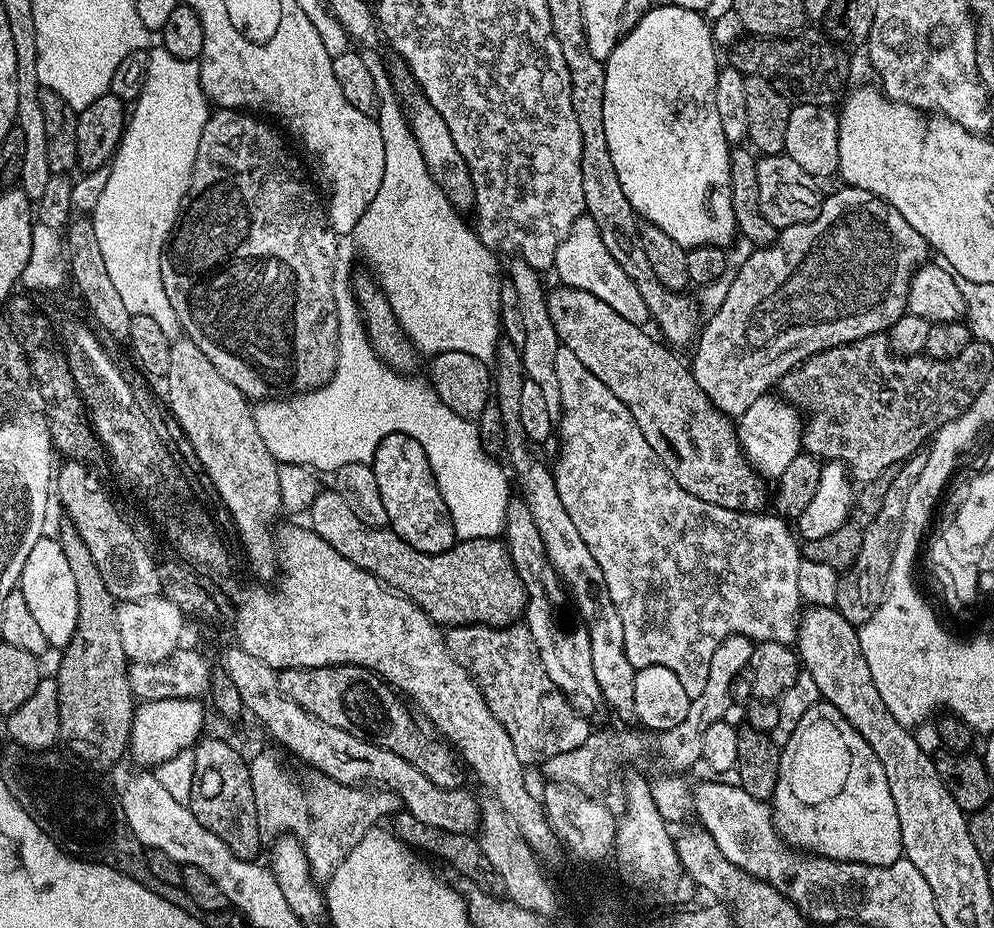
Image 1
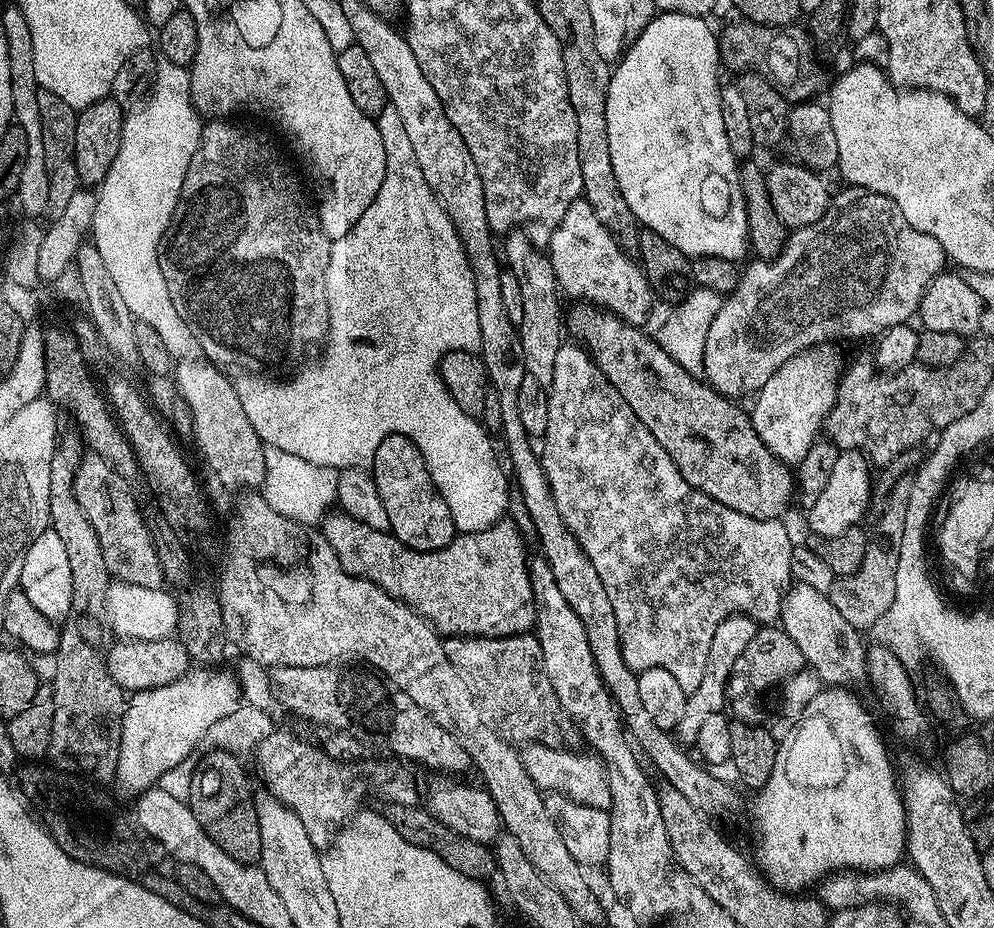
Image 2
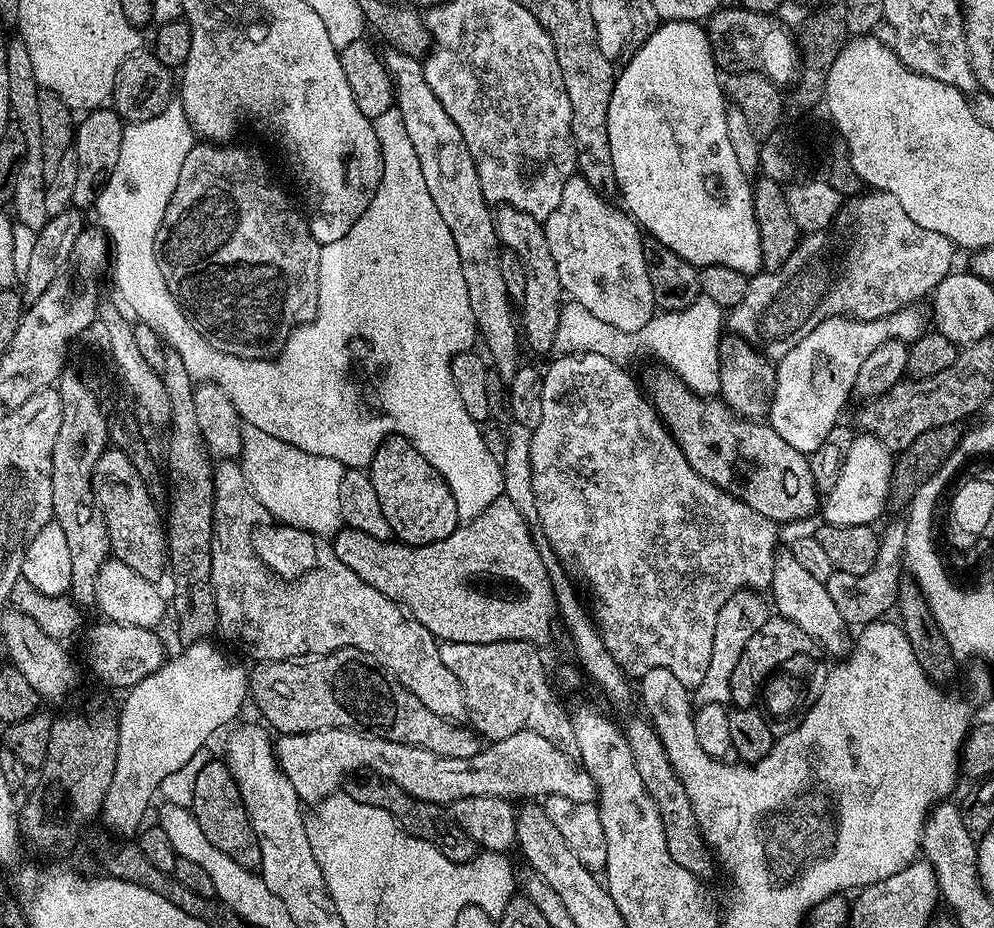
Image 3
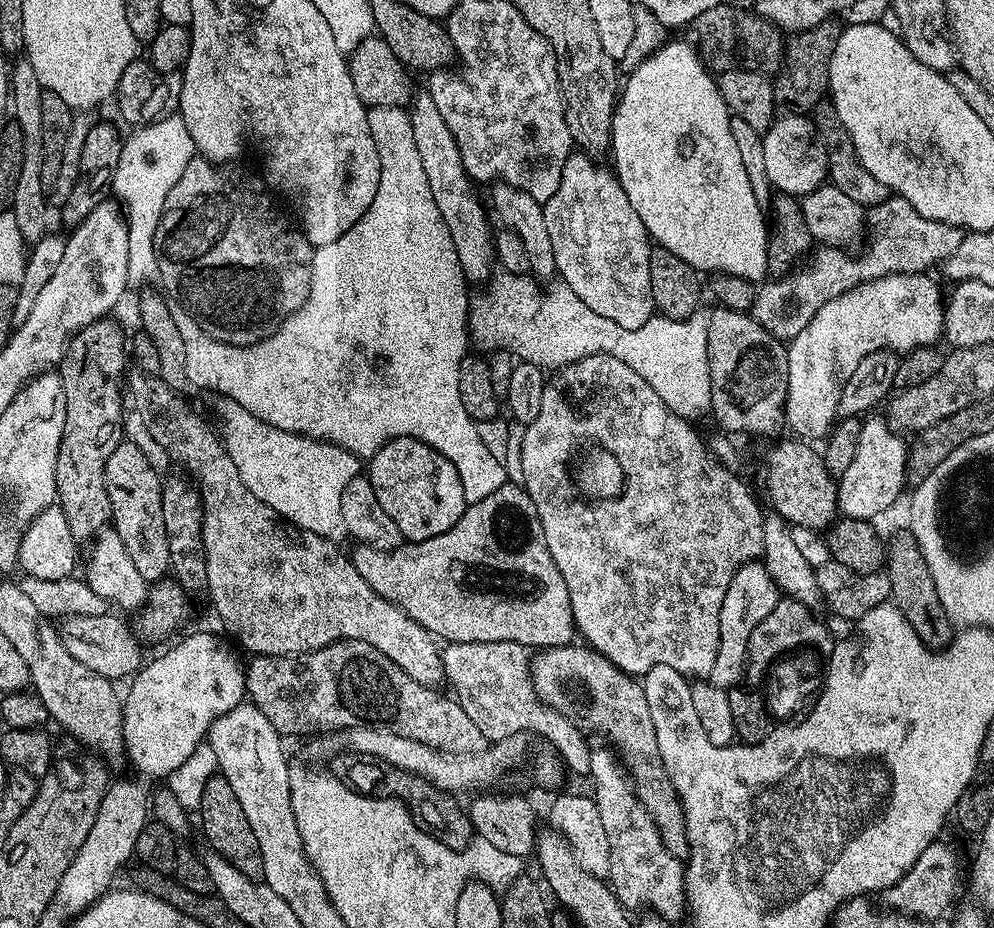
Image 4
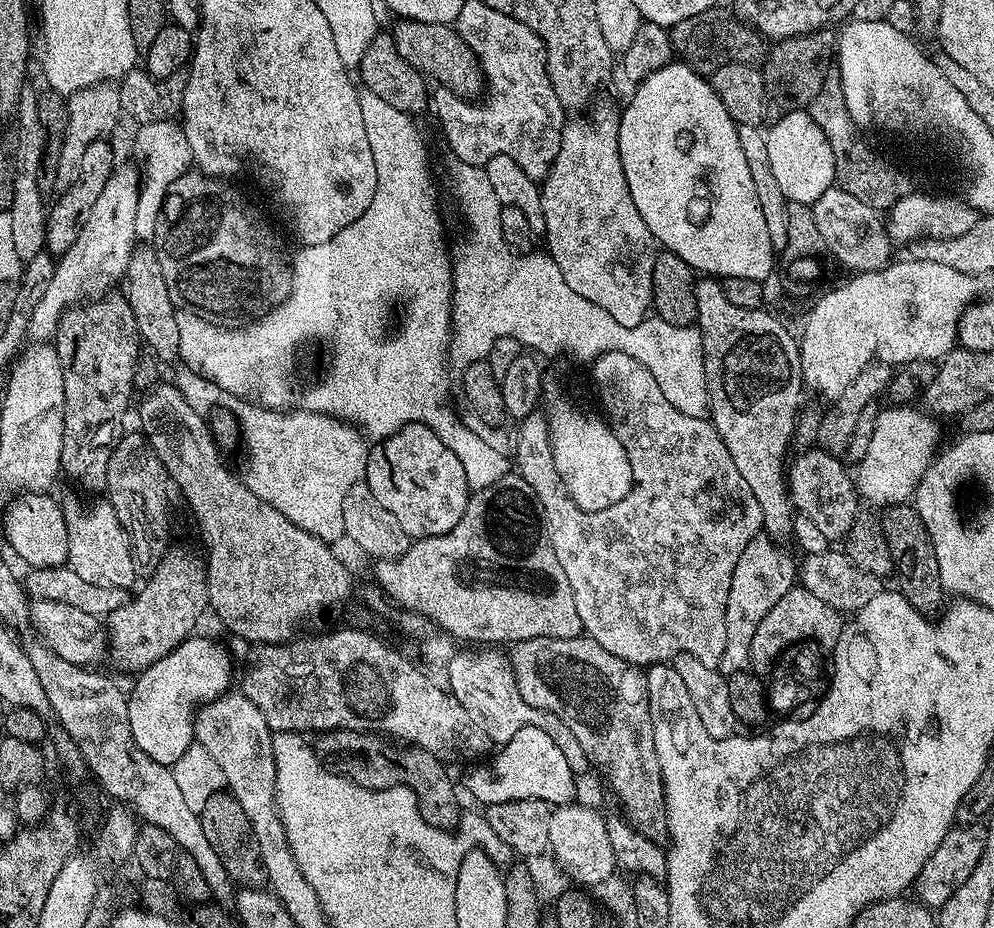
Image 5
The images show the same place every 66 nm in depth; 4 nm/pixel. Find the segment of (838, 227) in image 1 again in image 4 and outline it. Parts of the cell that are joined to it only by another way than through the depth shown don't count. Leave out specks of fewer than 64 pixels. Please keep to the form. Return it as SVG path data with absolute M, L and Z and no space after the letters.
M895 194L889 195L887 200L867 209L866 243L861 256L851 256L851 251L842 248L817 247L791 272L761 283L750 314L771 336L790 342L802 334L802 330L806 330L810 318L814 318L814 314L818 314L826 302L883 276L897 276L903 272L927 273L932 270L928 268L935 264L936 267L943 265L949 252L962 246L965 235L965 229L922 218L922 214L918 214L910 202Z

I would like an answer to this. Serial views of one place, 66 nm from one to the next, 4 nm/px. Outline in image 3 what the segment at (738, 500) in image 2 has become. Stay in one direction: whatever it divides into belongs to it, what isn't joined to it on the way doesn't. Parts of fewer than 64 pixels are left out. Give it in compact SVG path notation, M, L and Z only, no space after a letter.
M663 366L652 367L656 368L650 369L645 374L644 380L642 378L643 391L664 421L664 427L676 440L682 454L686 454L686 462L690 462L690 466L694 466L694 470L702 474L702 478L714 482L714 486L725 490L740 488L736 489L739 498L742 502L746 502L746 506L750 506L750 510L758 510L758 514L777 522L804 520L815 508L817 511L822 496L816 489L811 473L811 462L805 453L794 450L794 446L786 446L786 442L778 438L771 424L756 418L738 416L724 405L723 400L705 398L689 390L680 381L679 376L673 374L670 369Z

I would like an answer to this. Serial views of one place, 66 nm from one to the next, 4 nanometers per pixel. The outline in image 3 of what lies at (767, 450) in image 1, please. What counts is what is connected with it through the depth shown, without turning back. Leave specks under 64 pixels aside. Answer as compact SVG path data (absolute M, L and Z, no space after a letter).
M909 306L899 308L894 314L883 316L877 320L854 320L850 316L832 316L826 322L814 326L794 350L790 350L784 356L779 357L775 365L776 385L772 391L772 402L766 413L767 423L786 442L786 446L794 446L794 450L805 454L811 454L818 450L830 430L838 425L841 419L840 411L848 404L848 396L853 395L852 387L858 378L858 370L862 370L862 362L870 358L870 354L882 342L887 340L903 340L911 342L917 340L926 330L926 320L920 317L919 307Z

